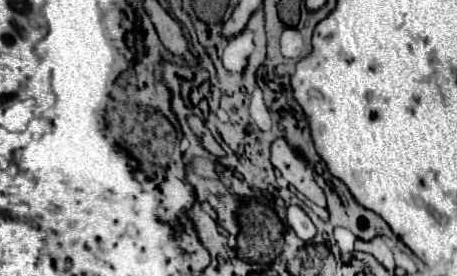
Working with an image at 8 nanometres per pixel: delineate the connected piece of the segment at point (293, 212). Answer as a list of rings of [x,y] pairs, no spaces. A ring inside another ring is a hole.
[[[298,205],[286,207],[286,227],[294,231],[294,235],[302,241],[310,241],[316,235],[316,227],[312,225],[310,217]]]

